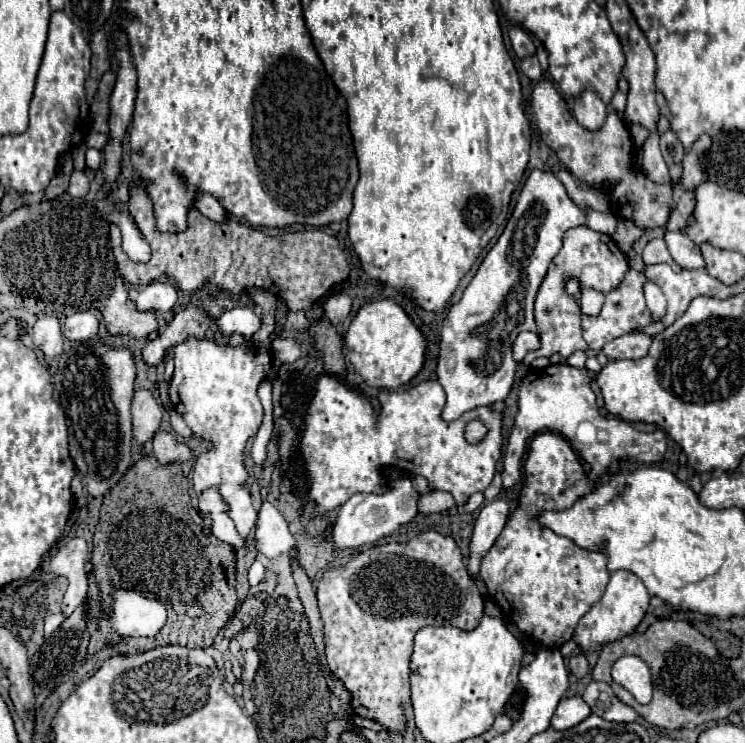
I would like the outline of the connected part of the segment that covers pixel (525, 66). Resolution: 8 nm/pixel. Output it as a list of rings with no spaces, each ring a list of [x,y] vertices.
[[[531,56],[531,58],[525,58],[523,62],[521,62],[521,70],[531,78],[531,80],[539,80],[541,76],[543,76],[543,70],[541,70],[541,66],[539,66],[539,60],[537,60],[537,56]]]

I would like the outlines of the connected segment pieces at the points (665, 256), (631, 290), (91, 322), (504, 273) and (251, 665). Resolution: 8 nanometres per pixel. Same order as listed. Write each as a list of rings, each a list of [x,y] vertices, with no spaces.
[[[653,238],[653,240],[647,242],[647,246],[645,246],[645,250],[643,250],[643,260],[645,260],[645,264],[665,262],[665,264],[673,264],[673,268],[679,268],[679,266],[675,264],[675,260],[671,258],[671,254],[669,254],[663,238]]]
[[[629,268],[625,272],[625,278],[623,282],[605,294],[605,304],[601,308],[601,312],[597,316],[587,316],[587,314],[581,314],[581,328],[583,328],[583,338],[585,342],[589,344],[591,350],[599,352],[607,342],[631,332],[633,328],[639,328],[639,326],[647,326],[651,324],[651,314],[645,306],[645,296],[643,296],[643,284],[647,282],[647,276],[643,272],[637,272],[633,268]]]
[[[77,312],[63,322],[63,334],[69,340],[89,340],[99,332],[99,318],[93,312]]]
[[[539,168],[531,170],[503,234],[481,262],[471,284],[465,288],[463,298],[455,306],[449,306],[437,360],[437,380],[447,394],[441,412],[443,420],[457,420],[467,410],[507,398],[517,368],[517,362],[511,356],[511,344],[519,334],[519,326],[537,330],[533,318],[535,294],[549,264],[561,250],[563,232],[573,226],[587,226],[611,236],[617,228],[617,218],[591,208],[583,210],[569,198],[565,186],[553,172]]]
[[[251,648],[251,650],[245,652],[245,670],[243,670],[243,678],[241,678],[243,682],[251,682],[251,680],[253,680],[259,662],[261,662],[261,660],[259,660],[255,648]]]

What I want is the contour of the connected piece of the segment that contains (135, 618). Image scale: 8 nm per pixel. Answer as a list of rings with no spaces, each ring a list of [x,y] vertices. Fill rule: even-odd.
[[[113,590],[115,606],[109,622],[119,636],[155,636],[167,622],[165,604],[133,590]]]

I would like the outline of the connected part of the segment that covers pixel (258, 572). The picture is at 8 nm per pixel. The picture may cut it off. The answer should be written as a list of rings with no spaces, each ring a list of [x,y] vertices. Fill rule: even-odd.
[[[255,560],[255,562],[251,564],[251,568],[249,568],[249,584],[251,584],[251,586],[259,584],[259,582],[263,580],[263,576],[265,576],[265,566],[263,566],[259,560]]]

